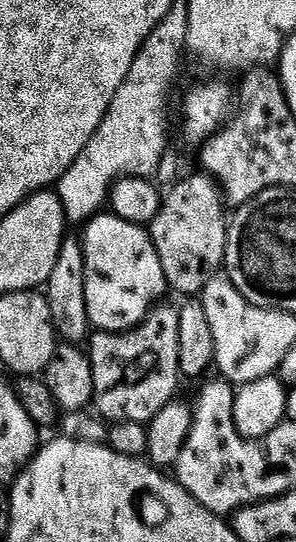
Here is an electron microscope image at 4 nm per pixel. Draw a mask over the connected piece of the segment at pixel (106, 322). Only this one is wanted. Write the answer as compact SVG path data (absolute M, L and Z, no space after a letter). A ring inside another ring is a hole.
M99 213L85 224L86 231L80 235L86 266L84 281L84 300L87 301L87 321L91 328L98 331L128 331L138 326L150 310L159 302L162 294L167 294L164 269L160 265L160 257L150 240L150 232L145 226L124 221L113 213Z

